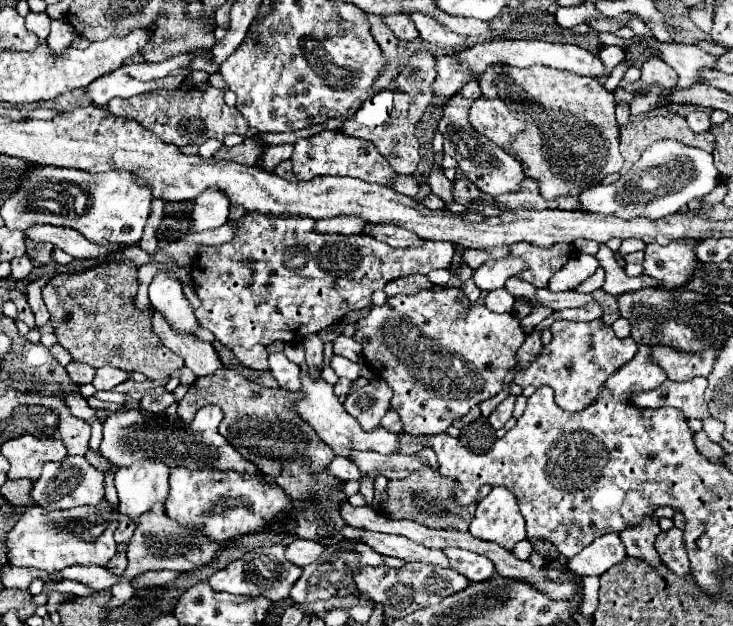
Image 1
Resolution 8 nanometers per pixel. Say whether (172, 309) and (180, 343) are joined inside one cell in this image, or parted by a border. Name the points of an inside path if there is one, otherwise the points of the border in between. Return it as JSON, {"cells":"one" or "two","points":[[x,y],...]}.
{"cells":"two","points":[[152,309],[159,310],[167,318],[167,321],[171,323],[173,327],[175,327],[177,331],[183,333],[190,333],[194,335]]}

